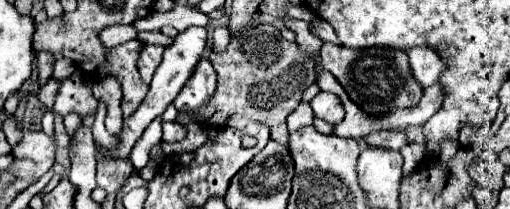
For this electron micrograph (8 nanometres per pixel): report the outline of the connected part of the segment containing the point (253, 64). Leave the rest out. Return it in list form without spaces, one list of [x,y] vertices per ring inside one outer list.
[[[257,24],[243,28],[231,36],[223,52],[209,52],[209,60],[217,72],[215,96],[195,112],[195,120],[203,128],[245,128],[247,122],[267,124],[271,140],[287,144],[289,132],[285,116],[297,108],[301,94],[313,84],[315,60],[305,56],[295,42],[281,38],[279,30],[271,24]]]

